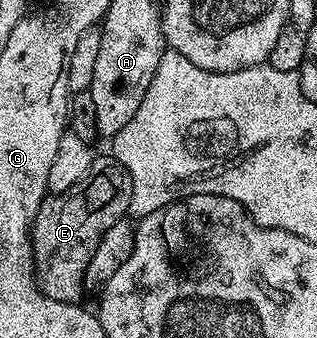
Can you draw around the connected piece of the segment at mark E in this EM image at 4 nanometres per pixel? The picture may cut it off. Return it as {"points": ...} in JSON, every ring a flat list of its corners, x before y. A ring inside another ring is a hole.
{"points":[[96,156,85,179,77,186,79,197,55,195,44,200,29,230,39,287,45,295,49,295,49,299,70,305,84,300,85,267,89,267,89,259,93,259,93,251,97,251,101,235,105,235,105,231,109,231,115,221,128,216,131,207,131,177,123,165,107,157]]}

